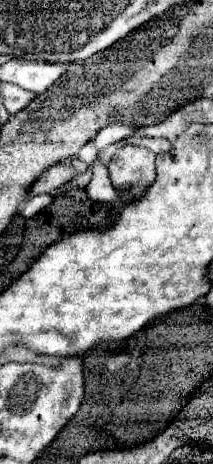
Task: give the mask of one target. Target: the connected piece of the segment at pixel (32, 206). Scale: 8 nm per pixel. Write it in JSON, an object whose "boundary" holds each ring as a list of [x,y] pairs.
{"boundary":[[[39,194],[39,196],[33,196],[33,198],[29,198],[29,200],[25,200],[25,204],[23,204],[23,216],[25,218],[31,218],[31,216],[35,216],[37,212],[41,212],[47,204],[51,204],[51,196],[47,196],[47,194]]]}

